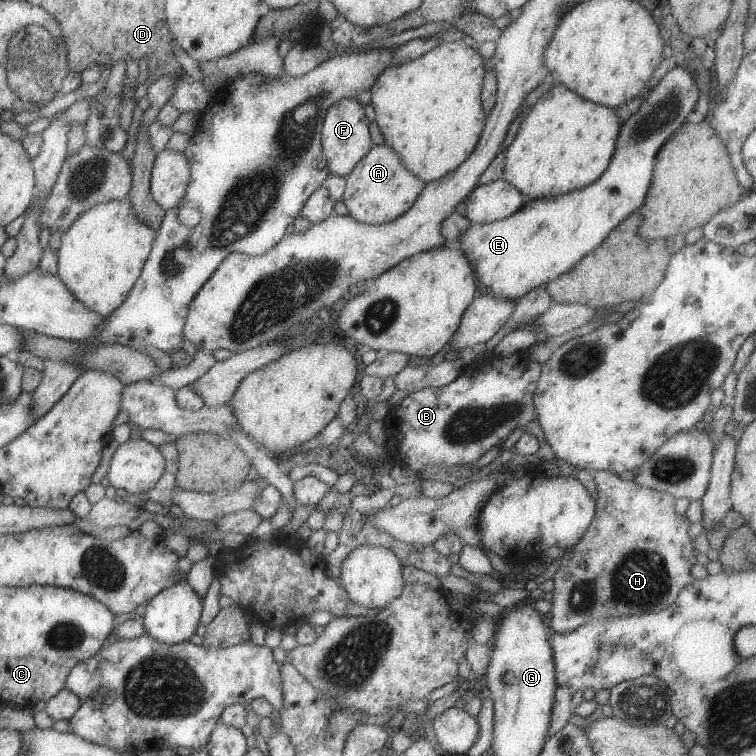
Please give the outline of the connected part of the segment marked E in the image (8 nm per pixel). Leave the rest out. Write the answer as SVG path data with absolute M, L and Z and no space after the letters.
M674 66L654 88L648 90L642 97L641 106L625 122L620 123L615 152L609 160L609 166L597 180L561 196L529 199L507 218L485 224L471 223L469 225L469 228L459 236L458 241L459 249L472 266L477 293L471 304L465 308L465 312L461 314L457 330L453 332L449 340L453 348L458 351L488 341L511 316L515 310L516 299L521 298L536 286L545 285L549 280L569 272L569 269L581 260L585 253L591 252L601 244L614 226L633 211L639 210L649 190L657 152L669 135L684 123L687 114L694 110L698 96L699 93L690 72L681 66Z

